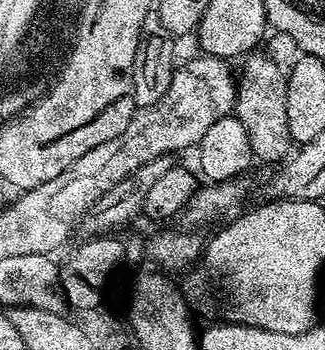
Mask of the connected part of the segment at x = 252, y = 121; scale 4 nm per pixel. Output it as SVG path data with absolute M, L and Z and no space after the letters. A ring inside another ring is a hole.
M254 50L244 57L245 64L239 68L237 81L237 101L233 103L233 112L243 122L247 138L251 141L251 150L258 161L277 166L294 151L291 138L291 126L287 126L287 72L268 54Z

